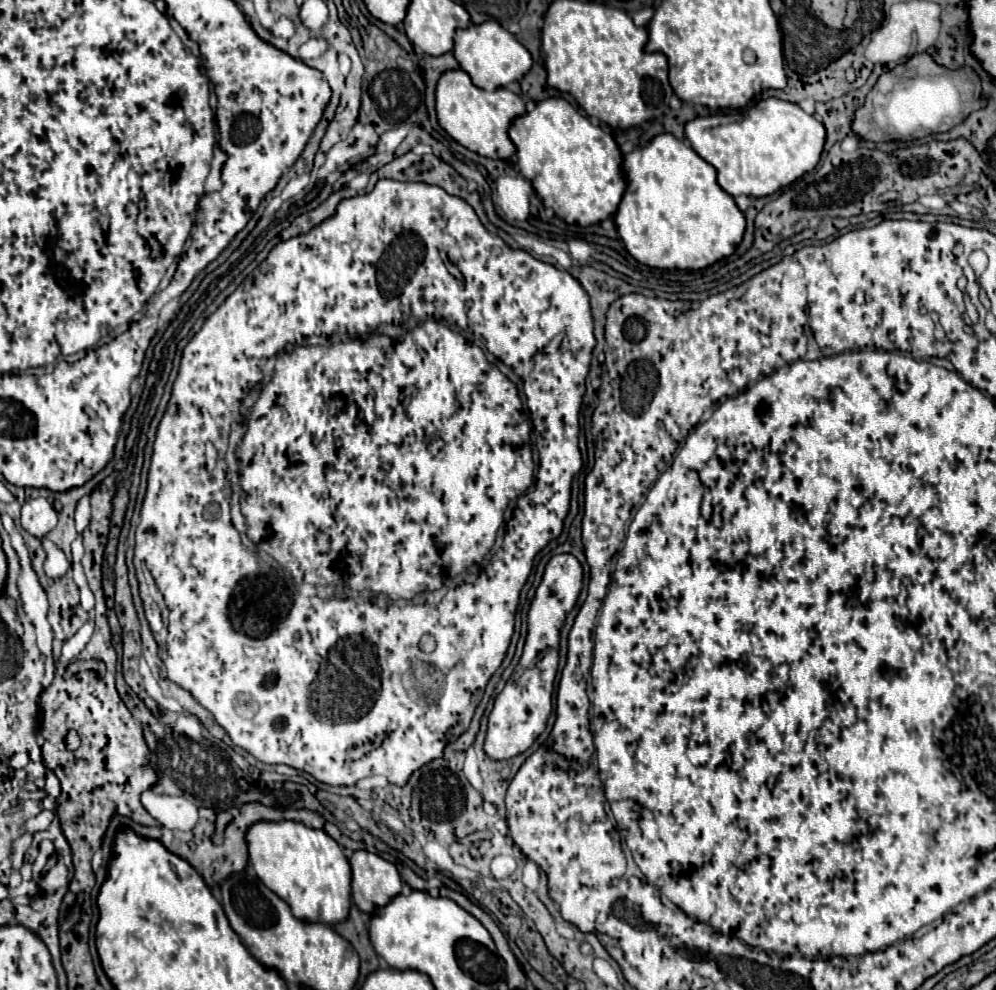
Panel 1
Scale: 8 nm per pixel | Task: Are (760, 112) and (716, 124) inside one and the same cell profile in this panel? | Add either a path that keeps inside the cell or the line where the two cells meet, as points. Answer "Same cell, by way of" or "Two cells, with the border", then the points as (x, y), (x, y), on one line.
Same cell, by way of (736, 117)

